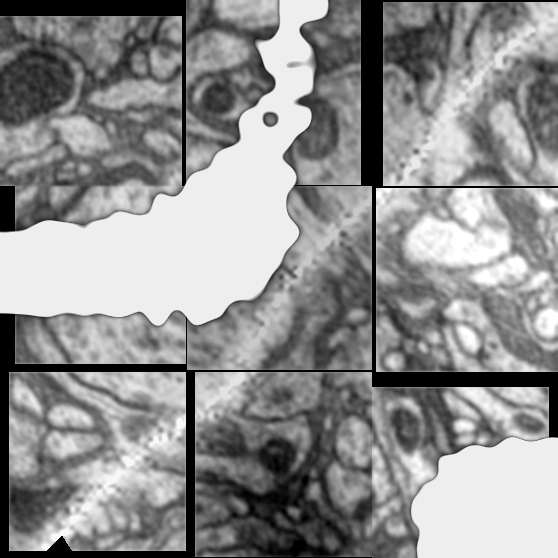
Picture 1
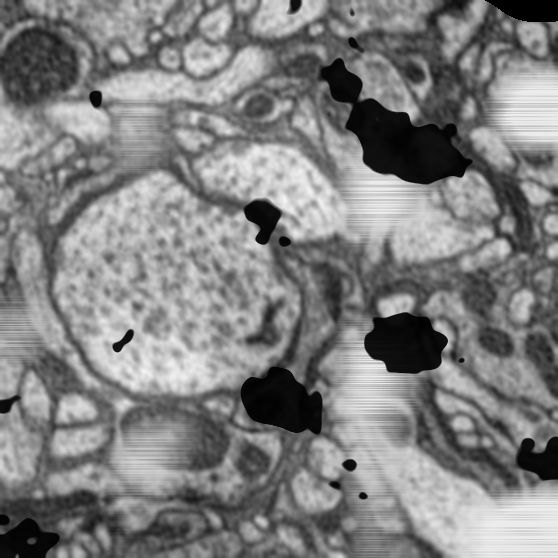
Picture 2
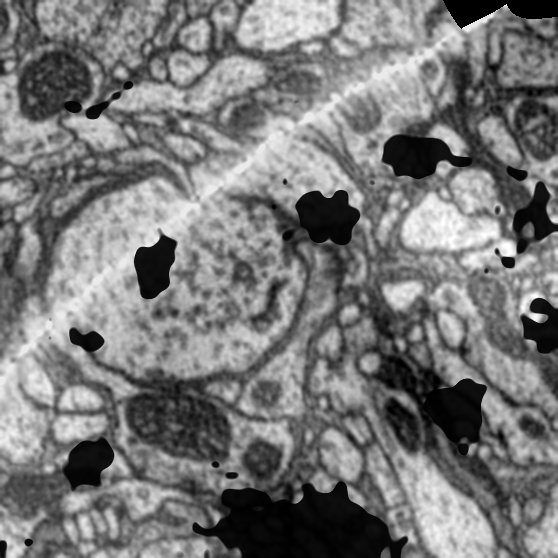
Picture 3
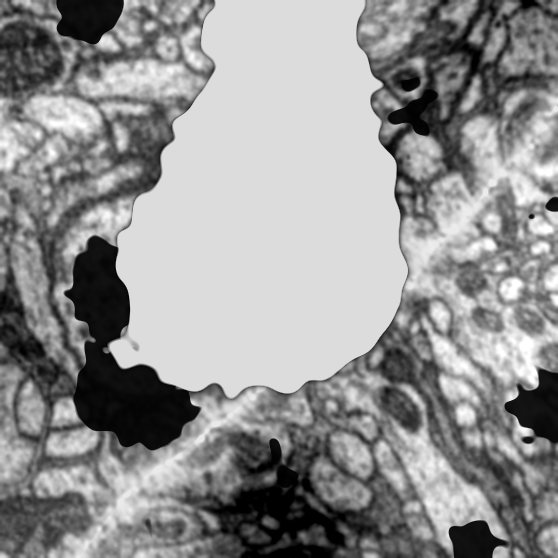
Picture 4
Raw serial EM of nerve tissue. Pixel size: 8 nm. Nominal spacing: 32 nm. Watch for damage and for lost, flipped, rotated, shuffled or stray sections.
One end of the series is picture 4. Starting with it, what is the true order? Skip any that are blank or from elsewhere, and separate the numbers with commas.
4, 2, 3, 1

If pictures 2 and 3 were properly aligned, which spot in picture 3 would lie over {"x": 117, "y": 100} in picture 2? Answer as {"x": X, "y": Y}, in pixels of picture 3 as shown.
{"x": 120, "y": 110}

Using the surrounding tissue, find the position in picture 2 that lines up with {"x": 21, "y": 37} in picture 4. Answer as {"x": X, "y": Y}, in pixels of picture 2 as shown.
{"x": 36, "y": 42}

